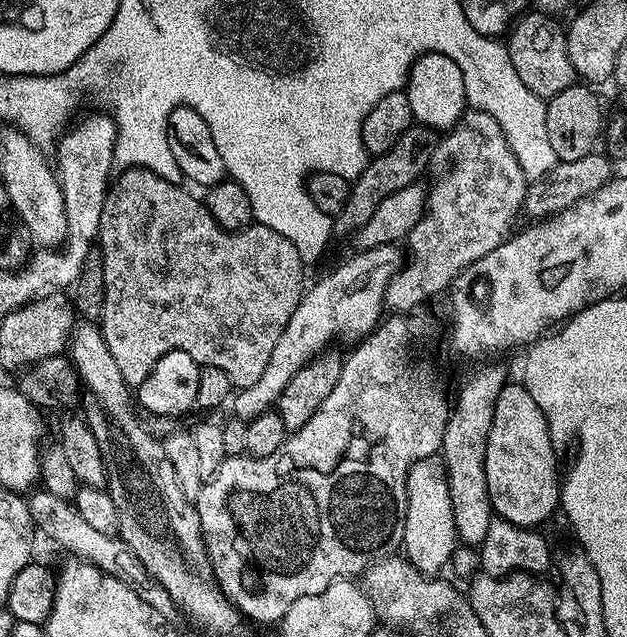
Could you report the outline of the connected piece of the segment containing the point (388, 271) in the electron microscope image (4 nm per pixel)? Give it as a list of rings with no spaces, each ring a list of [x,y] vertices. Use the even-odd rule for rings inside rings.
[[[381,244],[378,248],[368,248],[355,251],[339,268],[334,268],[319,284],[305,289],[300,303],[290,318],[288,324],[276,338],[276,346],[272,346],[272,358],[268,366],[264,366],[264,374],[252,382],[247,388],[239,387],[233,397],[233,415],[240,420],[249,422],[277,405],[284,386],[288,386],[288,378],[300,366],[307,363],[319,352],[329,349],[333,340],[350,340],[357,342],[364,336],[369,336],[378,327],[384,316],[386,303],[386,288],[400,264],[395,245]]]

